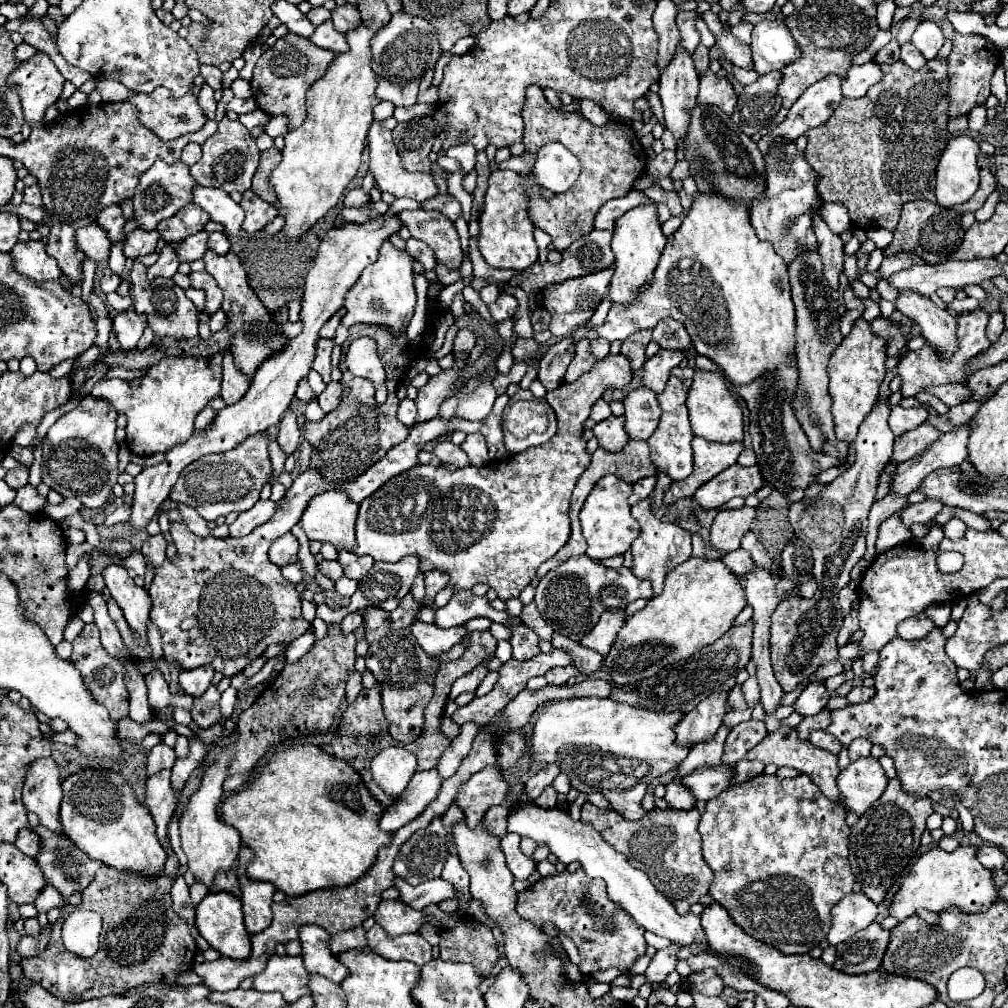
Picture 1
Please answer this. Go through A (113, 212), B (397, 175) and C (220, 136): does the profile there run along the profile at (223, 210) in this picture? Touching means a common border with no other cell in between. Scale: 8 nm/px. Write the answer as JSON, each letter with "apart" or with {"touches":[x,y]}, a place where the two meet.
{"A":"apart","B":"apart","C":{"touches":[214,186]}}

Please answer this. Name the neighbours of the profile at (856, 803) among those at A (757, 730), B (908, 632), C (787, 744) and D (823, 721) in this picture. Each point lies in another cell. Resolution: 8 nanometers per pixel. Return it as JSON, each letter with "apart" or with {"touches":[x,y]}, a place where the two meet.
{"A":"apart","B":"apart","C":{"touches":[838,788]},"D":"apart"}

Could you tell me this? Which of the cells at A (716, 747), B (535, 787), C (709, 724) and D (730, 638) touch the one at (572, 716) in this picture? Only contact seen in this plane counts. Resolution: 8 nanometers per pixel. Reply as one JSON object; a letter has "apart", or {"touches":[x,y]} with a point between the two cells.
{"A":{"touches":[683,759]},"B":{"touches":[556,763]},"C":{"touches":[676,734]},"D":{"touches":[645,707]}}

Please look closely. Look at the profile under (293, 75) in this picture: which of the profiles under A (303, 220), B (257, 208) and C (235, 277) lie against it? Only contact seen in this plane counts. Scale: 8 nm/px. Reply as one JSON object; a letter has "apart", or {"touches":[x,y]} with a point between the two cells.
{"A":{"touches":[307,91]},"B":"apart","C":"apart"}

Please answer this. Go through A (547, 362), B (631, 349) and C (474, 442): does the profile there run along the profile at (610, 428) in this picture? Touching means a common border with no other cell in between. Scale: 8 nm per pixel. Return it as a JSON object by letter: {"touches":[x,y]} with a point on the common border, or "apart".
{"A":"apart","B":"apart","C":"apart"}

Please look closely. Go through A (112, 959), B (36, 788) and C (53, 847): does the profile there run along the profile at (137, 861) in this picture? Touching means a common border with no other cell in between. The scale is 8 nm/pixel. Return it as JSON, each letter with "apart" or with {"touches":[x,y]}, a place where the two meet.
{"A":{"touches":[136,874]},"B":{"touches":[60,808]},"C":{"touches":[82,850]}}

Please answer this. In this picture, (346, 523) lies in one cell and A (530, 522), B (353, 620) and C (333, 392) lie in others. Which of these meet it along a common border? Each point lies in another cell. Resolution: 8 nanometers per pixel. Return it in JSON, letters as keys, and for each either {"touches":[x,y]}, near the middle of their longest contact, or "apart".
{"A":{"touches":[355,525]},"B":"apart","C":"apart"}

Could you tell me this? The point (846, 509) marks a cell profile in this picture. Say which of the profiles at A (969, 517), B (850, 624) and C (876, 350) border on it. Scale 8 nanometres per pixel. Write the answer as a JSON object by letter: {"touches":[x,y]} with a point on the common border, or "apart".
{"A":"apart","B":{"touches":[839,632]},"C":{"touches":[861,422]}}

